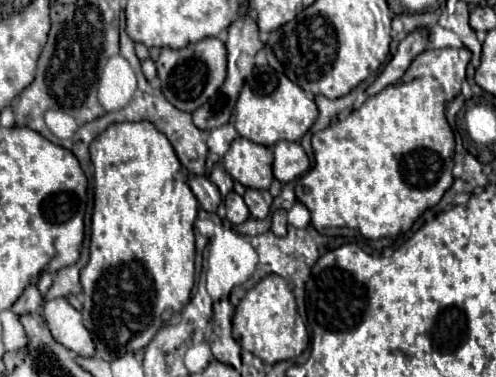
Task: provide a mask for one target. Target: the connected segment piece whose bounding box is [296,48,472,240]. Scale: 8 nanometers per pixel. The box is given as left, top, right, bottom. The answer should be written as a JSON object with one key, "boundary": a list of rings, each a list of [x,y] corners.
{"boundary":[[[442,48],[418,54],[400,79],[400,84],[384,88],[344,120],[312,136],[316,164],[298,180],[296,198],[310,210],[312,226],[318,232],[322,228],[346,226],[358,230],[364,238],[370,240],[396,236],[402,230],[408,230],[424,210],[440,202],[444,192],[454,182],[450,172],[454,134],[446,120],[446,104],[460,94],[460,84],[467,78],[470,56],[472,54],[468,52],[468,48]]]}

